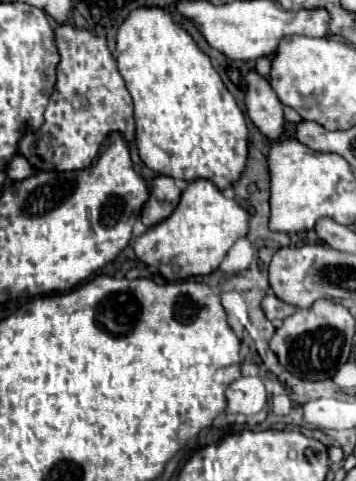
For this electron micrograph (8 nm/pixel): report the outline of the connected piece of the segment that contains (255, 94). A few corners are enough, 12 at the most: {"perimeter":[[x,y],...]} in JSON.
{"perimeter":[[257,71],[245,77],[249,119],[269,139],[283,133],[283,103]]}

